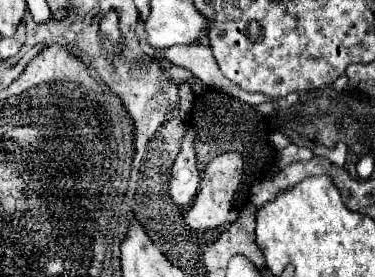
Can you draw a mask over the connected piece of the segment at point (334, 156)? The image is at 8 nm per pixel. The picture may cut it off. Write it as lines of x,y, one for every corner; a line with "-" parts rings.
315,144
313,154
331,160
335,166
343,166
345,164
345,156
347,156
347,148
343,144
337,144
335,148
321,148
319,144

